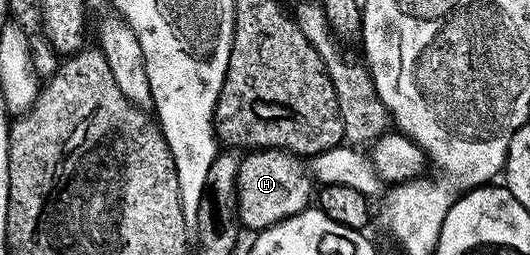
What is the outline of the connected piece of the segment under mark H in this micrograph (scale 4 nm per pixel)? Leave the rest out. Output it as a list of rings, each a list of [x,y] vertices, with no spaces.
[[[254,149],[241,158],[241,171],[237,174],[237,204],[239,222],[252,232],[260,232],[295,216],[299,212],[310,209],[315,198],[315,179],[309,172],[308,165],[298,155],[289,150]]]

